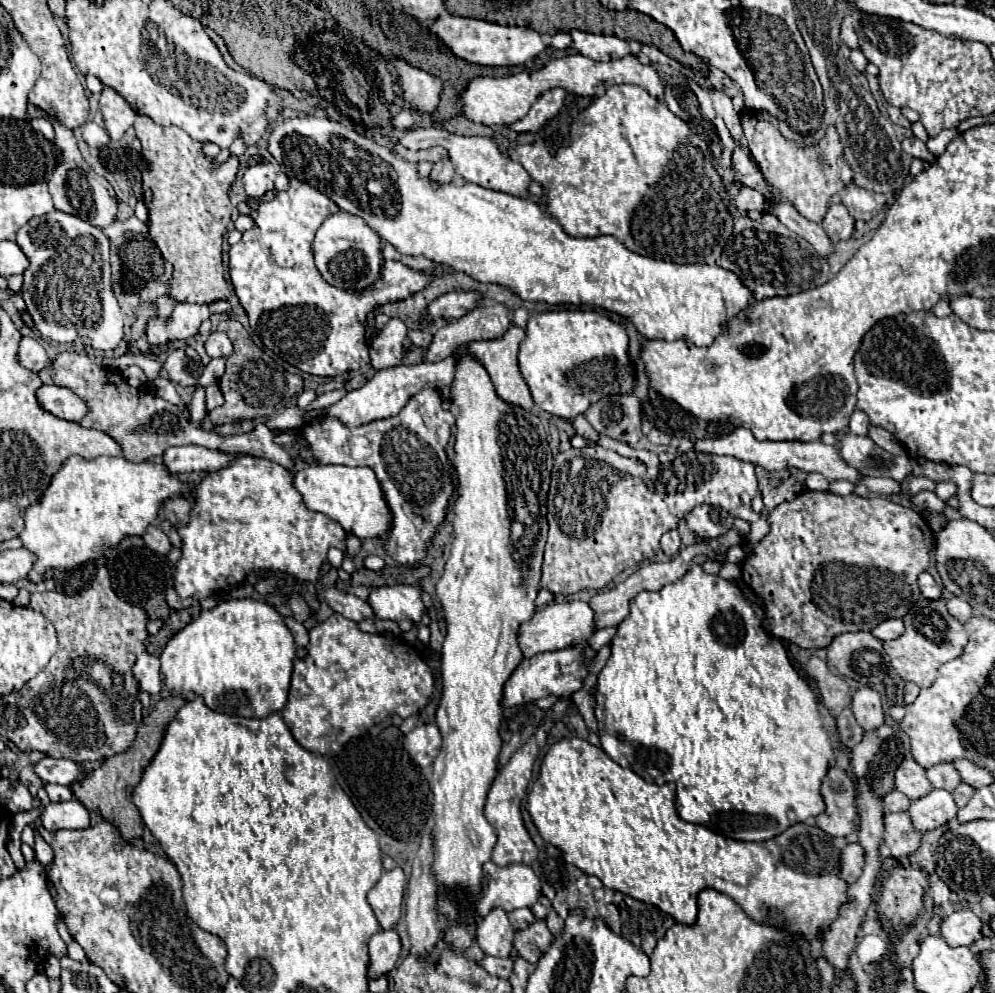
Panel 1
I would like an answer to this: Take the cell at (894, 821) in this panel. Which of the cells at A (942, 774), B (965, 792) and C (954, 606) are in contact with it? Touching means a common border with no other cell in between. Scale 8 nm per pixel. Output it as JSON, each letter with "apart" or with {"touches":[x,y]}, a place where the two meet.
{"A":"apart","B":"apart","C":"apart"}

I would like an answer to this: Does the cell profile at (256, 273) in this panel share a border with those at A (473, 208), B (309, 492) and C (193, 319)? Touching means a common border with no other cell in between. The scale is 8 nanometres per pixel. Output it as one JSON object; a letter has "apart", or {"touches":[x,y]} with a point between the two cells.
{"A":{"touches":[317,190]},"B":"apart","C":"apart"}

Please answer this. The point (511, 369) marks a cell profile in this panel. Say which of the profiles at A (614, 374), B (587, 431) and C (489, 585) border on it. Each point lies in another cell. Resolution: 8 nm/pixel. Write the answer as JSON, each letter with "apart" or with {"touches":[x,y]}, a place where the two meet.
{"A":{"touches":[521,373]},"B":"apart","C":{"touches":[493,383]}}

